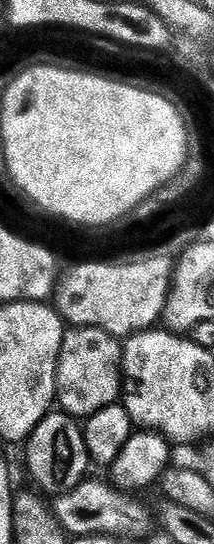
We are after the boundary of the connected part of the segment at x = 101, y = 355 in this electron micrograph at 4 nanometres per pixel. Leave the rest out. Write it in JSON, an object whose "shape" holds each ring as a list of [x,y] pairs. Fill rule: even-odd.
{"shape":[[[71,327],[63,336],[55,398],[58,406],[76,420],[85,421],[93,413],[120,402],[123,389],[123,343],[96,327]]]}

